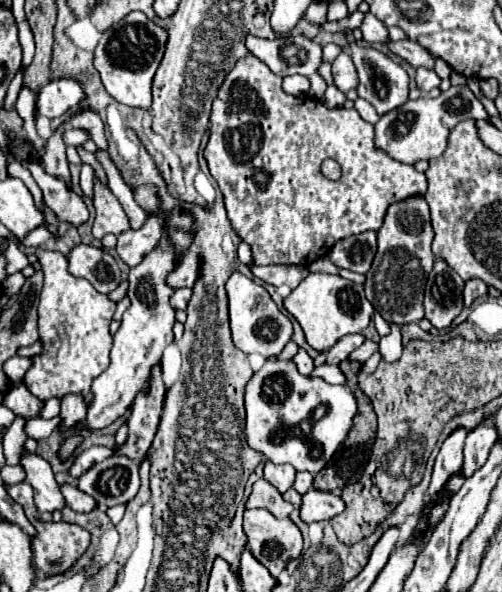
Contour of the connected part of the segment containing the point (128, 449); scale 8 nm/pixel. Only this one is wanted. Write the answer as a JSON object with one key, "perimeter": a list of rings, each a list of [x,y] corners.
{"perimeter":[[[155,366],[151,374],[151,390],[149,394],[139,394],[131,406],[131,416],[127,420],[129,440],[123,446],[115,446],[115,454],[127,456],[129,460],[141,464],[147,456],[147,450],[155,438],[161,410],[163,410],[163,380],[161,368]]]}

